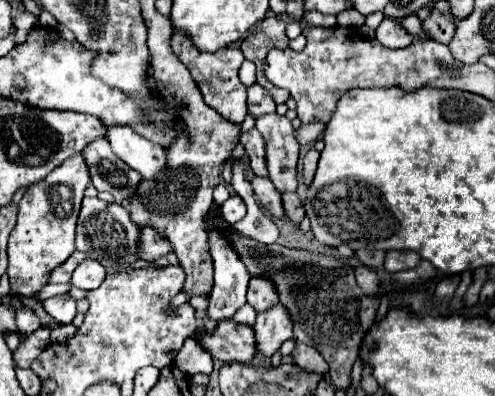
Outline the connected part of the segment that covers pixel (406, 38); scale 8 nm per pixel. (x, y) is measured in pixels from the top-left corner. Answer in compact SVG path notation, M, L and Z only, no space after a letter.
M384 18L376 30L376 40L382 42L386 48L406 48L408 44L412 44L414 38L404 30L404 26L400 26L398 20Z

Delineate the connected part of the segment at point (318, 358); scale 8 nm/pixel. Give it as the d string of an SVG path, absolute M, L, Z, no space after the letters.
M296 344L294 352L292 352L292 358L294 358L294 362L296 362L300 368L304 368L304 370L308 370L308 372L318 372L318 374L326 374L326 372L328 372L326 360L324 360L322 354L320 354L316 348L312 348L312 346Z

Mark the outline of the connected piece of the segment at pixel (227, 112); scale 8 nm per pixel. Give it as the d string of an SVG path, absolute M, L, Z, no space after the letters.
M180 30L172 32L170 46L172 46L172 52L178 56L178 60L190 70L196 86L204 96L204 102L220 116L224 116L228 122L242 124L246 118L246 86L238 78L238 70L244 62L244 56L240 54L240 50L224 48L216 52L200 52L196 50L196 46L192 46L192 40L186 34L180 34Z

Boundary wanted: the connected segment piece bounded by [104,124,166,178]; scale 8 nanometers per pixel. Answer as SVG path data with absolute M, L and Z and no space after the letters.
M104 124L104 128L108 130L106 138L112 152L130 168L140 172L142 178L154 178L160 170L164 170L166 150L162 146L152 144L132 128L120 124Z

